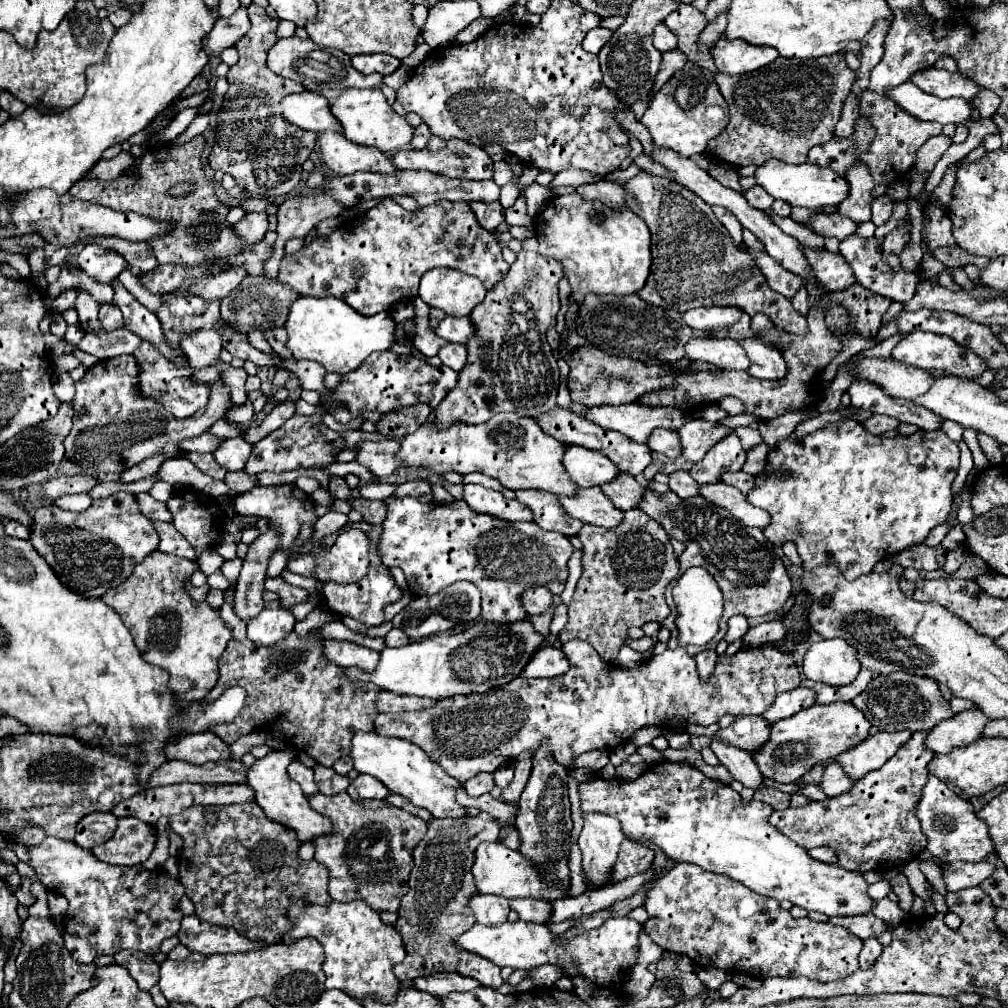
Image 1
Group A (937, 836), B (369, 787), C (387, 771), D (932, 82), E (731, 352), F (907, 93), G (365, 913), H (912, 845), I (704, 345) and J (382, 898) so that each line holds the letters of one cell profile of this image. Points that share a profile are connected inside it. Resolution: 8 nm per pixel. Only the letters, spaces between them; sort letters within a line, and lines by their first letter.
A
B
C
D
E I
F
G
H
J

